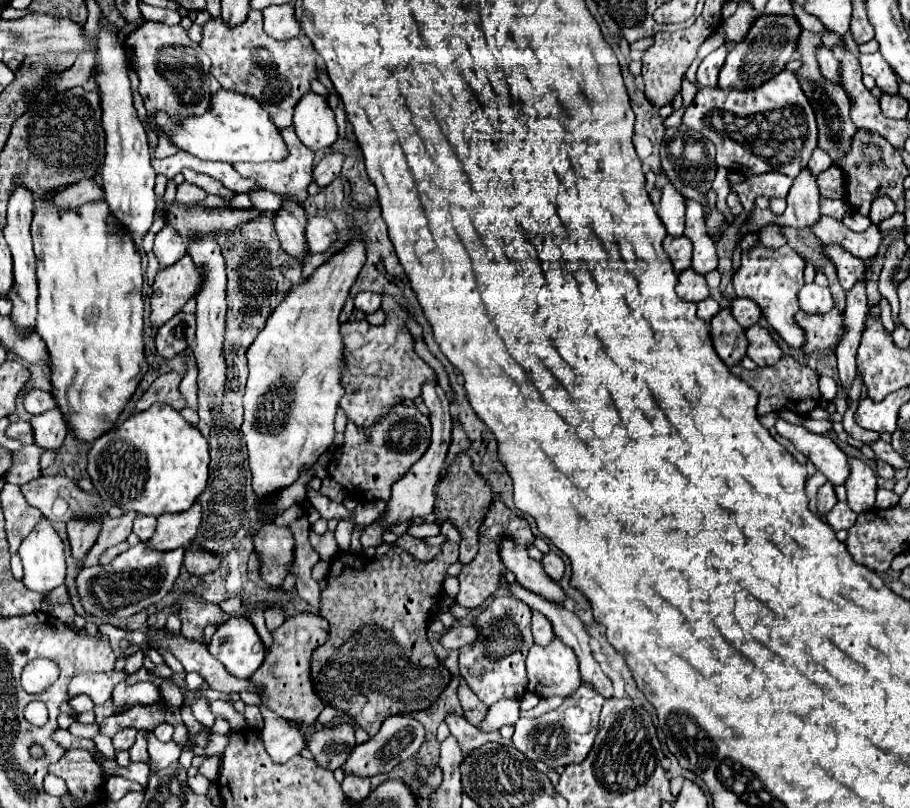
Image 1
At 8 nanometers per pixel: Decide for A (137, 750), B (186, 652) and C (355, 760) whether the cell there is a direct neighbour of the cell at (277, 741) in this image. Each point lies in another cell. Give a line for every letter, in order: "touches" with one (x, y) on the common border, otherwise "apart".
A: apart
B: touches (248, 691)
C: apart

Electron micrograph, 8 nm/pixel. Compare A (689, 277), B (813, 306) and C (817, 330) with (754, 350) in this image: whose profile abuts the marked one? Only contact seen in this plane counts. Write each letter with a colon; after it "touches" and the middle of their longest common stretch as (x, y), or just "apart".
A: apart
B: apart
C: apart

